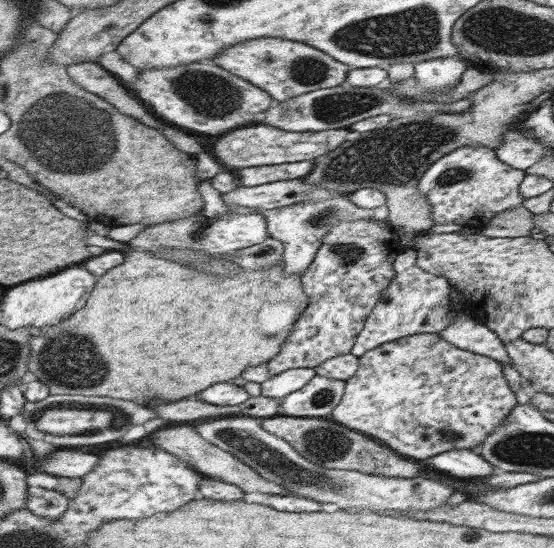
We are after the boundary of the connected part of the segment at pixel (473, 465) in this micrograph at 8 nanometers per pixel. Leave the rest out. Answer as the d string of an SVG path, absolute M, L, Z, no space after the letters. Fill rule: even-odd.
M451 449L429 459L434 469L450 474L454 479L482 479L499 472L469 449Z

